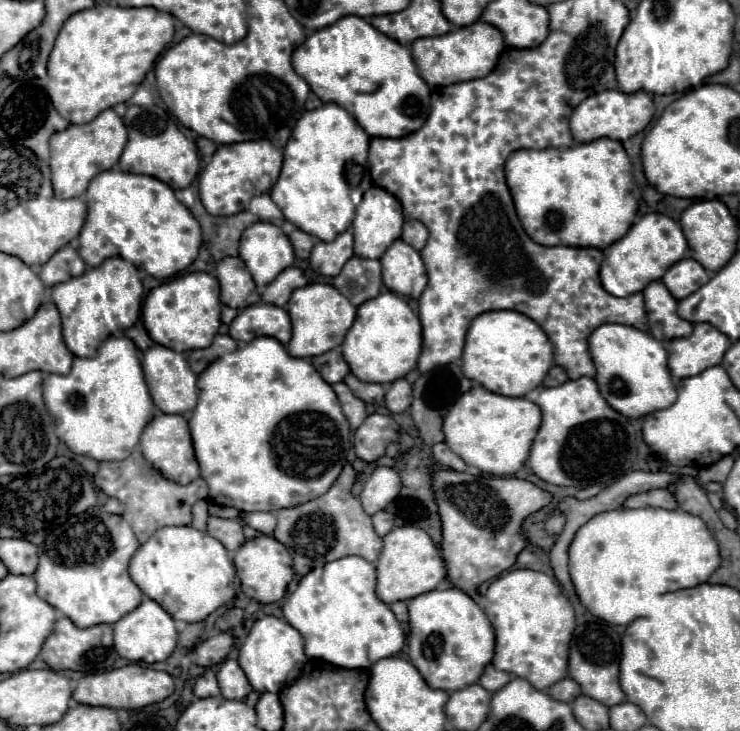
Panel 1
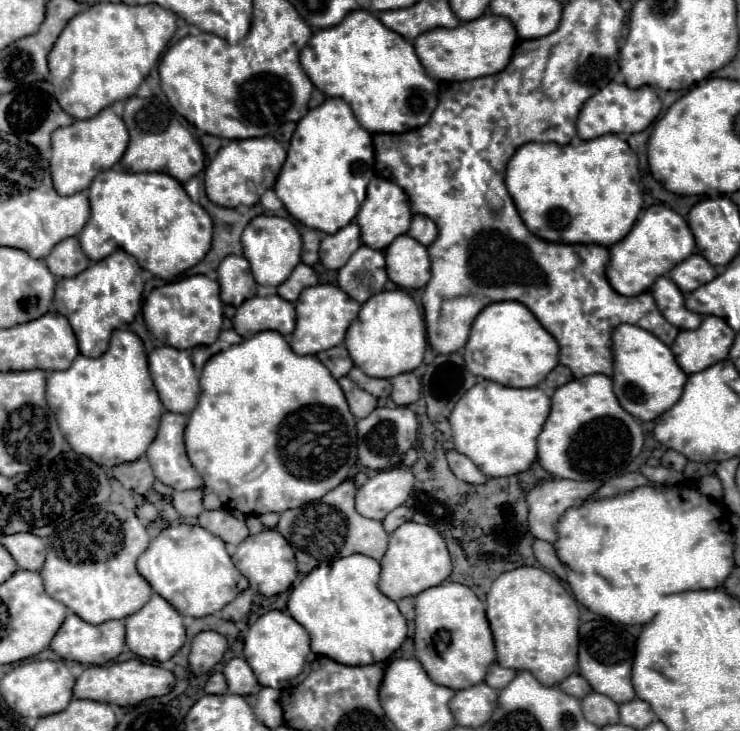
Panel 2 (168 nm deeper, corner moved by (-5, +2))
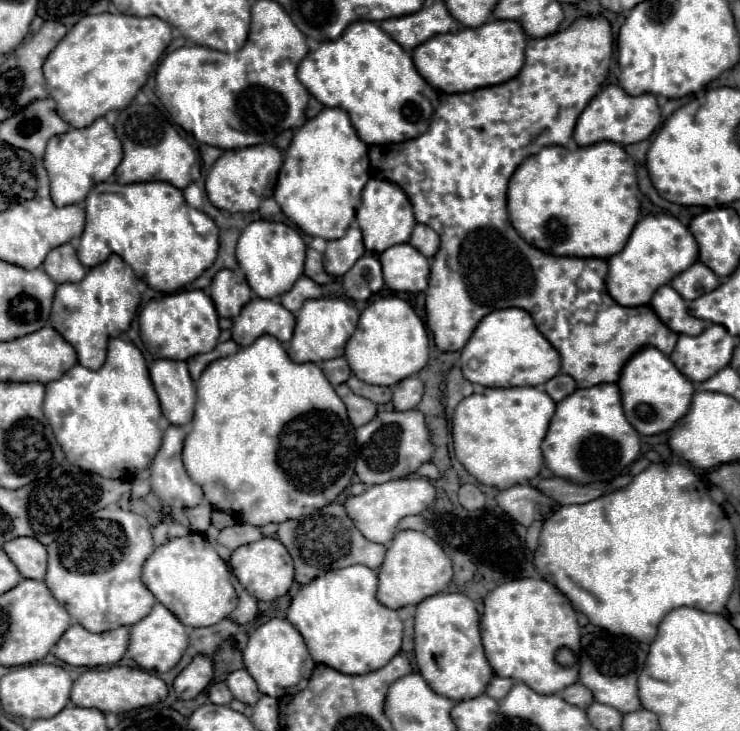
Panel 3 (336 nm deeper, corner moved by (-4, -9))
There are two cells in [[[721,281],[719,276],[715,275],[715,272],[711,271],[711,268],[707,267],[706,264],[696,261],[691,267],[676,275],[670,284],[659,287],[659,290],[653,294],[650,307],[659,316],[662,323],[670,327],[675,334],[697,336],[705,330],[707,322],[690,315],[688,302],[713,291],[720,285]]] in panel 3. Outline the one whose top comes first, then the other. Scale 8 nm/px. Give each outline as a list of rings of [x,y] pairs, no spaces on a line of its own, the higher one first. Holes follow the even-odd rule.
[[[696,261],[691,267],[676,275],[670,286],[683,297],[686,302],[698,299],[701,295],[713,291],[722,280],[706,264]]]
[[[662,285],[653,294],[650,307],[655,311],[663,324],[675,334],[697,336],[705,330],[707,322],[696,319],[688,311],[688,302],[668,285]]]

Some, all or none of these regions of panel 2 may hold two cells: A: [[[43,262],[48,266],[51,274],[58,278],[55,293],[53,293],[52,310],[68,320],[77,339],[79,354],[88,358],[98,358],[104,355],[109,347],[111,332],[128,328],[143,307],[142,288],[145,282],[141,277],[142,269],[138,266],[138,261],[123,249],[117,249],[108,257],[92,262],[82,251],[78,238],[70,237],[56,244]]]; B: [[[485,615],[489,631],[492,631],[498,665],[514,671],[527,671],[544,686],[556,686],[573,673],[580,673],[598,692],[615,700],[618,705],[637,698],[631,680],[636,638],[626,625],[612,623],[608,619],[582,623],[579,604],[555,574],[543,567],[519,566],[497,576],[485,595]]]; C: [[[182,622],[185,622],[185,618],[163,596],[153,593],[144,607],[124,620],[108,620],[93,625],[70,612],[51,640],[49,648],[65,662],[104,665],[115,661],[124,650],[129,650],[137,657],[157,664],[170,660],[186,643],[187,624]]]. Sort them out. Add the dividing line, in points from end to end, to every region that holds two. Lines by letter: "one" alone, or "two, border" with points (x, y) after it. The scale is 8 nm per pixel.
A: two, border (92, 262), (75, 275), (58, 279)
B: two, border (581, 622), (578, 626), (577, 672)
C: two, border (124, 620), (124, 646), (126, 649)

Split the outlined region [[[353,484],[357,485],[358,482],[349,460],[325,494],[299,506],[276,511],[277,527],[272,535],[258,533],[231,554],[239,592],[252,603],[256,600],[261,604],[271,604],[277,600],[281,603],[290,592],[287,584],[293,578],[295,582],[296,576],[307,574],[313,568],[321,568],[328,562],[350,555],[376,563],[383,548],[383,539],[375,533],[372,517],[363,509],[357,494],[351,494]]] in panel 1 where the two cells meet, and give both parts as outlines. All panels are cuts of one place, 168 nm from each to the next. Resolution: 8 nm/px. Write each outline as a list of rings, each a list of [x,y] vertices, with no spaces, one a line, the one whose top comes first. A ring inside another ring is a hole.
[[[349,460],[325,494],[299,506],[282,508],[275,512],[277,527],[272,535],[275,540],[282,542],[282,546],[287,548],[293,558],[295,576],[307,574],[313,568],[321,568],[324,564],[344,556],[355,555],[372,563],[379,559],[383,539],[375,533],[372,517],[363,509],[357,494],[351,494],[353,484],[357,485],[358,482],[356,471]]]
[[[258,533],[250,540],[246,540],[240,548],[231,554],[236,568],[236,577],[239,592],[245,594],[252,603],[261,602],[261,604],[271,604],[271,602],[283,602],[290,592],[287,590],[287,584],[291,580],[296,580],[292,568],[293,558],[291,558],[287,548],[282,546],[282,542],[275,540],[273,535]]]

